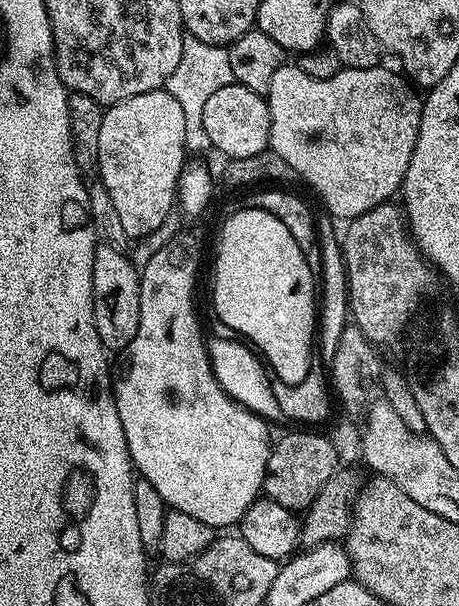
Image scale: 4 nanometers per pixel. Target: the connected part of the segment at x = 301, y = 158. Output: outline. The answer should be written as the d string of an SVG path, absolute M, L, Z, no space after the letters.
M285 62L276 71L274 78L270 78L266 99L270 110L268 143L271 151L286 158L293 173L297 177L301 176L320 195L321 202L333 208L328 209L333 213L351 213L355 200L357 213L370 210L376 204L391 201L395 197L392 195L395 192L397 195L404 183L404 172L408 168L406 157L414 154L424 105L421 97L416 97L417 89L410 86L399 71L391 72L384 67L341 67L334 78L312 80L310 74L306 74L295 63Z

